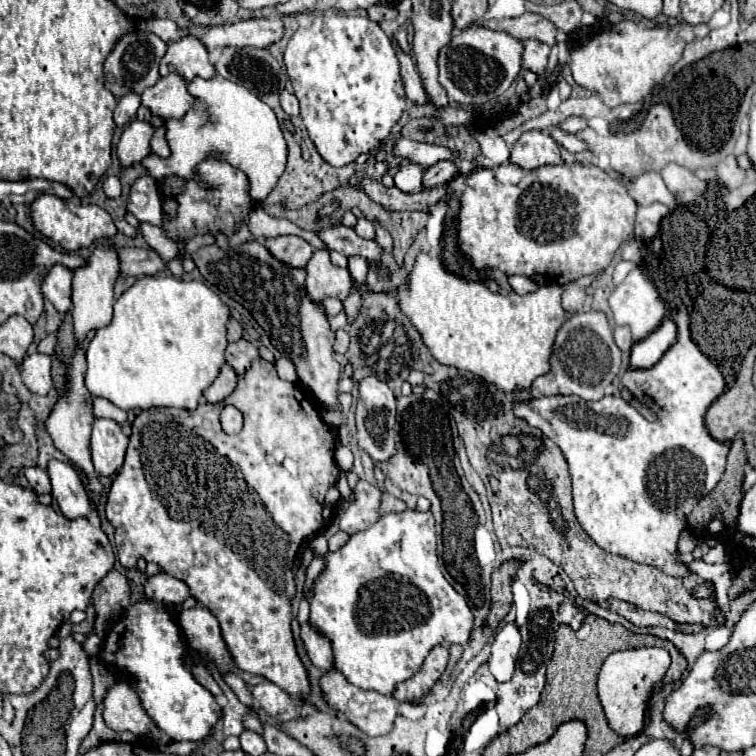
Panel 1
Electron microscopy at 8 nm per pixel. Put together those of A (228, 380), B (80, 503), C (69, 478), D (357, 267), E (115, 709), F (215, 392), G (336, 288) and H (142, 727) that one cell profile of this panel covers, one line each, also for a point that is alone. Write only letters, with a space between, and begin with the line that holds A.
A F
B C
D
E H
G

